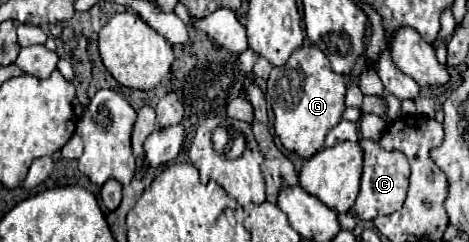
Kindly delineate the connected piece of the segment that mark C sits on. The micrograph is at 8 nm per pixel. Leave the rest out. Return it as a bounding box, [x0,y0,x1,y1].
[354,138,408,220]

